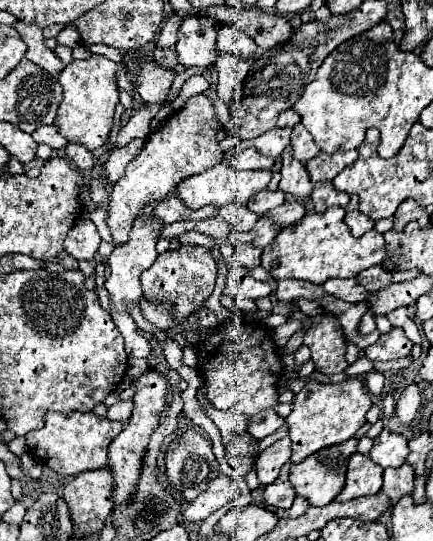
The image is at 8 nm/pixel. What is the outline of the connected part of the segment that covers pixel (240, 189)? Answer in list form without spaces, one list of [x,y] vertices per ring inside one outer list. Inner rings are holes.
[[[220,162],[214,168],[198,174],[198,176],[184,178],[176,186],[176,192],[182,198],[182,202],[190,208],[198,208],[198,206],[206,206],[206,204],[226,206],[230,202],[248,202],[250,196],[264,190],[270,180],[272,180],[270,170],[234,170],[234,166],[226,166],[226,162]]]

